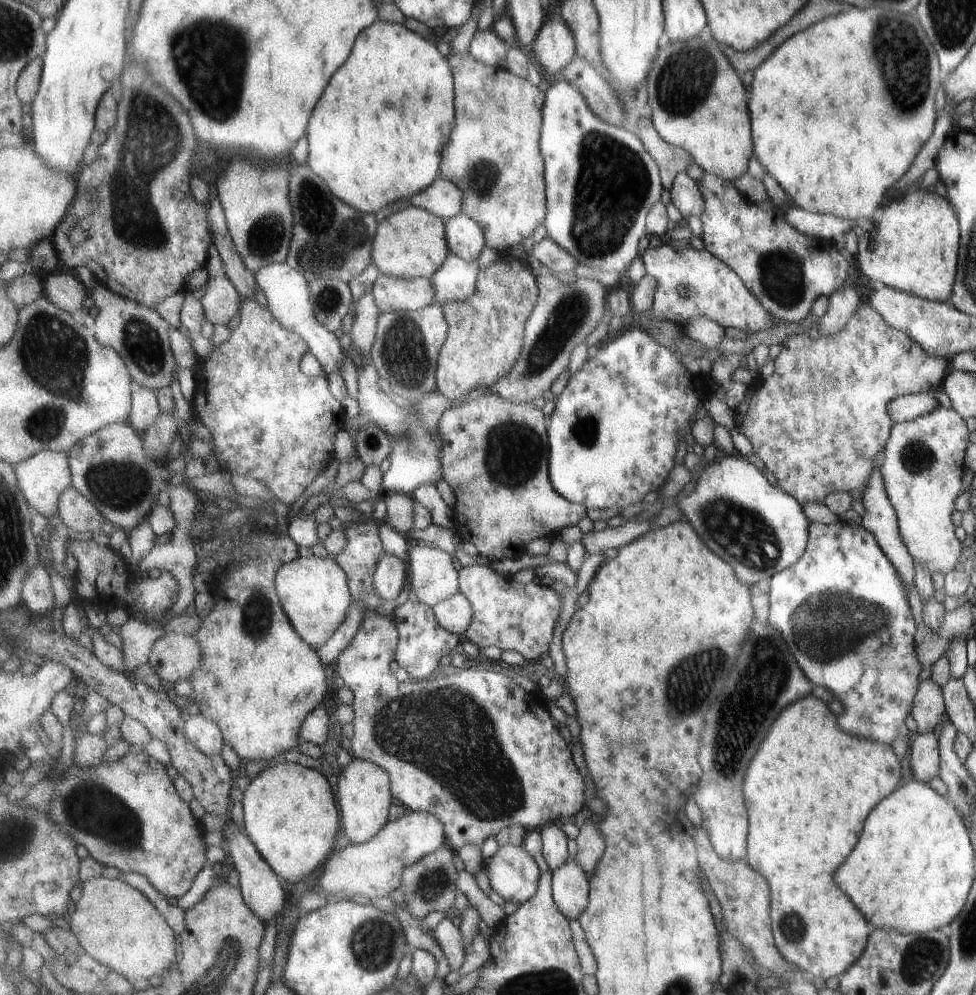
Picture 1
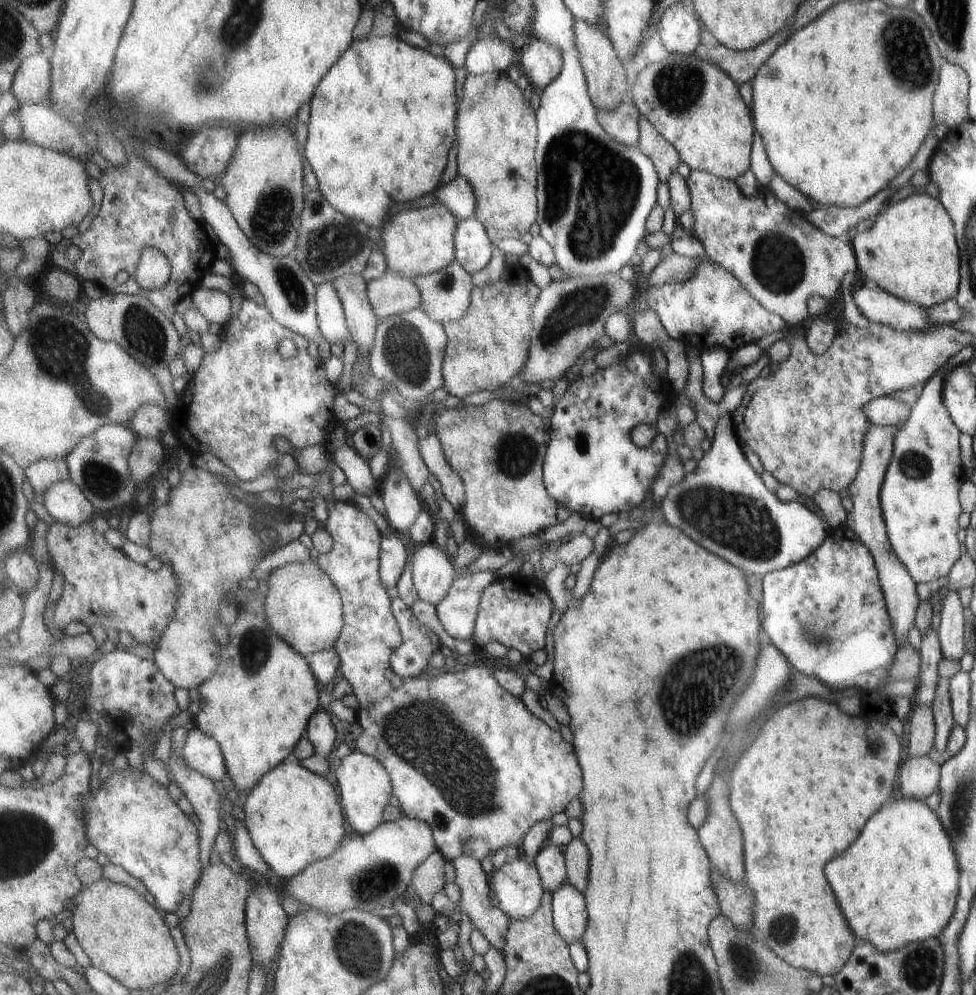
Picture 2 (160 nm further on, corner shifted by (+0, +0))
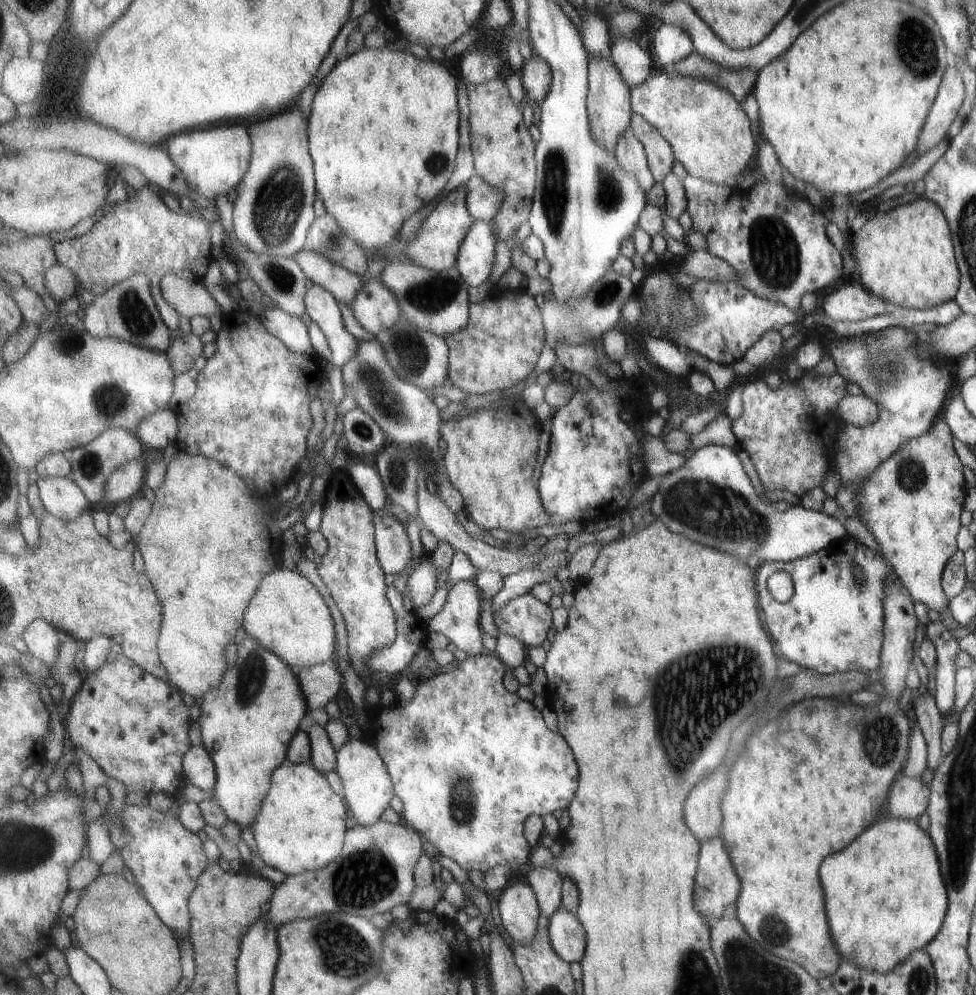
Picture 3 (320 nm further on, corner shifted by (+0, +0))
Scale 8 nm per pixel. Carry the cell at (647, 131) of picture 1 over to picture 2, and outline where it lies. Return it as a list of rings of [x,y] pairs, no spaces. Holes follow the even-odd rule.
[[[644,115],[640,118],[639,126],[638,146],[653,160],[661,183],[668,184],[671,176],[677,172],[679,164],[683,162],[681,156],[677,148],[663,138]]]

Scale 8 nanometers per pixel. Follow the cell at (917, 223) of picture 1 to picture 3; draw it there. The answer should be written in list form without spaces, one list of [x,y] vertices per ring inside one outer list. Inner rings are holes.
[[[923,196],[885,213],[875,213],[851,234],[851,254],[859,266],[863,289],[888,305],[905,309],[933,308],[954,299],[959,272],[955,266],[943,212]]]

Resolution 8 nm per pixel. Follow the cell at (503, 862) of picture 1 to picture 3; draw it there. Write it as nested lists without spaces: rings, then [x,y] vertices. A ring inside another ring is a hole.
[[[529,882],[505,888],[499,897],[498,908],[502,926],[512,942],[531,944],[535,940],[542,913],[537,894]]]

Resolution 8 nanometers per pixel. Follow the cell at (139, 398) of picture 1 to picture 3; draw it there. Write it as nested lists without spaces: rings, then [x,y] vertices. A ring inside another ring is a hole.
[[[159,410],[145,418],[137,428],[136,434],[147,446],[163,452],[169,444],[175,445],[179,435],[179,414],[176,410]]]

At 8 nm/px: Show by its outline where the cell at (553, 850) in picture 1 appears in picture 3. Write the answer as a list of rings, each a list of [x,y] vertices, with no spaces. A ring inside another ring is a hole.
[[[533,867],[528,872],[528,881],[537,894],[541,913],[551,919],[551,916],[562,908],[564,877],[553,868]]]

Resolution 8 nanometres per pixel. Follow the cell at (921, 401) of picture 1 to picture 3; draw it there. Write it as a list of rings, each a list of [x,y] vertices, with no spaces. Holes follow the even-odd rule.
[[[863,394],[859,396],[847,395],[841,398],[835,406],[835,412],[845,425],[853,427],[865,427],[877,422],[877,406],[871,398]]]

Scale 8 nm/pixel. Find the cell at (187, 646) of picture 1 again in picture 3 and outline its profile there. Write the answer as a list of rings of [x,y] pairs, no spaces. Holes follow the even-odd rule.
[[[184,451],[170,461],[166,479],[155,490],[152,514],[136,537],[157,596],[164,607],[164,629],[160,635],[161,664],[170,682],[180,691],[195,698],[204,698],[221,685],[228,670],[227,654],[237,630],[244,627],[249,604],[270,573],[282,568],[282,534],[271,530],[266,522],[273,512],[265,506],[266,496],[257,496],[247,488],[235,470],[215,460],[189,455]]]

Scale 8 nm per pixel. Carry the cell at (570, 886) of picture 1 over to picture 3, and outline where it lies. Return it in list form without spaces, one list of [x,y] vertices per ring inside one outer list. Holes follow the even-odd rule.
[[[559,908],[550,919],[550,934],[553,948],[569,964],[581,962],[585,956],[585,928],[579,922],[579,916],[567,908]]]

